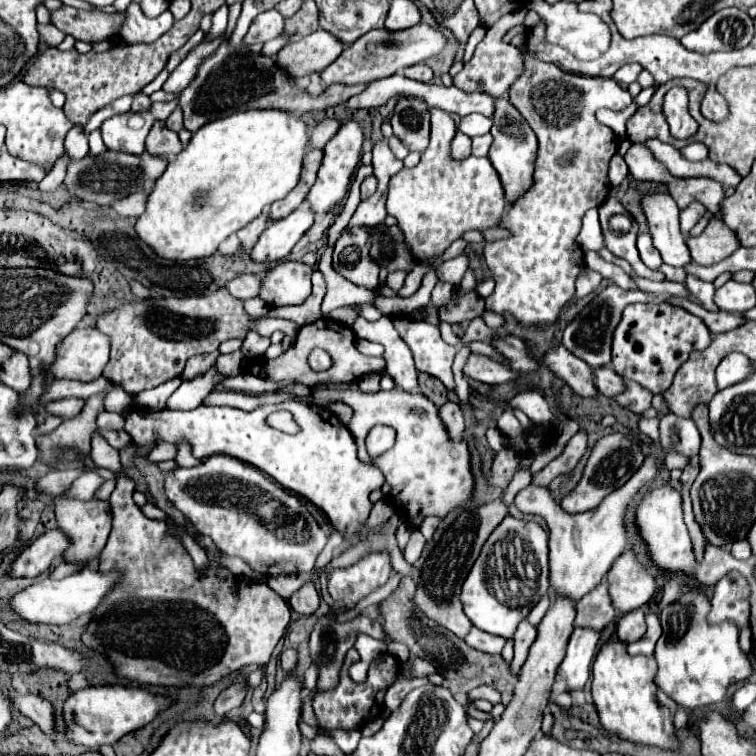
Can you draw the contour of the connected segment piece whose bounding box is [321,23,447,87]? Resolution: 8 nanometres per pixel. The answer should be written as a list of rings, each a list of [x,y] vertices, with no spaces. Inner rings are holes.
[[[419,23],[411,29],[405,31],[387,31],[387,29],[373,29],[365,33],[365,37],[357,39],[351,47],[345,47],[343,53],[327,67],[321,71],[321,81],[325,87],[333,83],[343,83],[343,85],[357,85],[357,83],[371,83],[383,77],[391,77],[399,73],[405,67],[423,63],[425,59],[437,55],[445,47],[445,37],[429,27],[427,23]]]

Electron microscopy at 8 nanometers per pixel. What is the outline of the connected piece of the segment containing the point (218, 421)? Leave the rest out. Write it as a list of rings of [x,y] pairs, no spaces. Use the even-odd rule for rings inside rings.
[[[285,401],[279,405],[263,405],[255,411],[199,405],[191,411],[163,409],[145,415],[135,409],[127,417],[125,431],[133,437],[135,445],[187,441],[193,457],[197,459],[217,453],[241,459],[273,477],[281,483],[281,487],[315,503],[329,517],[331,525],[351,543],[365,541],[365,533],[359,533],[359,529],[365,525],[373,507],[369,493],[385,483],[383,473],[373,463],[359,461],[355,439],[339,417],[315,403]],[[281,409],[291,411],[295,423],[299,425],[299,433],[287,435],[267,425],[267,415]]]

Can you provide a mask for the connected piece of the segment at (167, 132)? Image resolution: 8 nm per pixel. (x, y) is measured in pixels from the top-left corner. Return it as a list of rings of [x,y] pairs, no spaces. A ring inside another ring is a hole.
[[[155,121],[153,123],[153,127],[151,127],[149,135],[147,135],[145,147],[147,147],[147,151],[151,155],[165,155],[169,159],[175,157],[183,149],[177,133],[171,131],[171,129],[167,129],[163,121]]]

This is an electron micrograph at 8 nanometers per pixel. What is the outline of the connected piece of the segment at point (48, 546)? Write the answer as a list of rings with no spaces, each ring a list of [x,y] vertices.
[[[47,531],[39,535],[29,547],[25,547],[25,551],[11,563],[7,577],[37,577],[55,565],[67,547],[69,539],[63,531]]]

